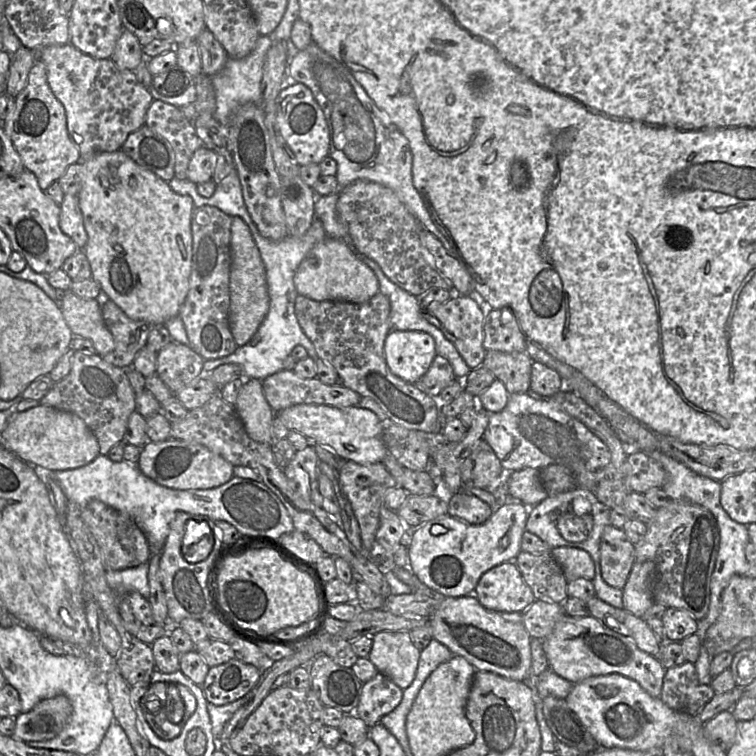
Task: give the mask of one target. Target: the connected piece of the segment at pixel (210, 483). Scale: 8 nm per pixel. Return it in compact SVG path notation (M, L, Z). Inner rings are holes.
M177 439L148 443L142 448L139 470L157 484L177 490L203 490L217 488L229 482L234 466L220 455L201 444Z

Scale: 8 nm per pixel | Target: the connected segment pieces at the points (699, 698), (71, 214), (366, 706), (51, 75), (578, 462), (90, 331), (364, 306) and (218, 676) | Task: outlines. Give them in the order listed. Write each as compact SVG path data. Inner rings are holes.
M684 662L666 669L660 698L676 711L697 714L714 694L710 685L699 682L694 663Z
M65 194L60 204L59 225L61 230L83 250L88 235L84 227L82 212L78 202L78 195Z
M377 672L371 680L363 684L354 714L371 728L398 706L403 691L388 677Z
M72 44L48 45L36 50L37 60L44 63L48 84L66 112L67 129L82 158L97 153L114 152L122 148L128 136L145 125L147 111L154 101L152 94L137 80L134 71L121 69L109 59L95 59Z
M532 393L509 394L506 406L489 414L483 439L491 446L504 471L526 467L542 469L551 464L569 468L572 474L595 471L611 460L607 445L582 422Z
M67 291L60 307L74 336L90 340L98 355L103 356L115 349L113 335L105 325L97 299L83 299Z
M377 293L364 303L315 301L300 294L295 314L305 335L314 345L318 358L332 366L342 385L374 400L386 413L388 422L428 435L441 435L440 402L394 375L384 356L385 338L390 329L390 302Z
M234 658L219 666L210 667L202 685L206 700L222 706L248 694L257 684L261 670Z

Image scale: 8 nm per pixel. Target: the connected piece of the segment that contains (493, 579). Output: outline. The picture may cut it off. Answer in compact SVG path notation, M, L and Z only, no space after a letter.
M513 561L486 571L473 591L482 606L498 612L524 612L536 600Z

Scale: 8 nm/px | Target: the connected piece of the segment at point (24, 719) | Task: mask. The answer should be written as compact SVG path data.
M57 695L38 702L30 711L21 712L16 718L13 737L19 741L45 741L54 738L66 725L72 713L72 706L65 695Z

